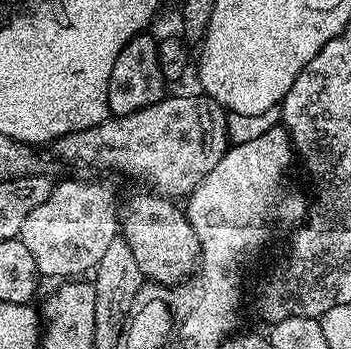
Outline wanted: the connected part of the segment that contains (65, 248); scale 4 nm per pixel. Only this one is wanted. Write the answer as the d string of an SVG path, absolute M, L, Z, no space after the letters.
M60 182L51 196L27 216L20 240L35 256L42 279L73 280L96 271L111 240L119 237L119 198L101 182Z

